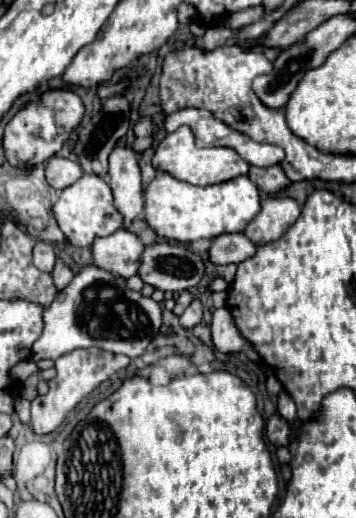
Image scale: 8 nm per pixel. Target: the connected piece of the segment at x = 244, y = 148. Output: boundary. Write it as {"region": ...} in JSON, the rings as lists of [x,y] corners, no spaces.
{"region":[[[229,132],[225,138],[215,142],[217,146],[229,146],[237,150],[249,164],[269,168],[275,164],[281,164],[285,158],[285,152],[279,146],[273,144],[257,144],[255,140],[249,140],[249,136],[241,136],[241,132]]]}

